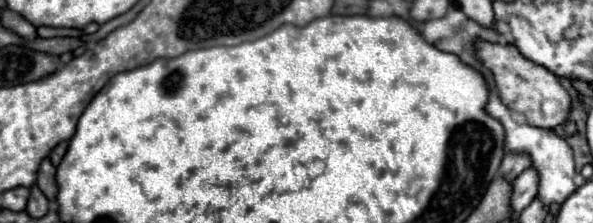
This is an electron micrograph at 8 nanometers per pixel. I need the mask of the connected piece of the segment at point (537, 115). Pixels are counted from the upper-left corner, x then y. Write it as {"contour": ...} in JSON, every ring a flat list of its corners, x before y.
{"contour":[[478,39,474,45,474,55,484,67,488,67,494,73,496,89,498,95,502,97,502,103,508,109,522,113,528,125,554,129,556,125,566,121,570,111,570,97,554,73,522,57,522,53,514,45,500,45,500,43,488,43,484,39]]}

